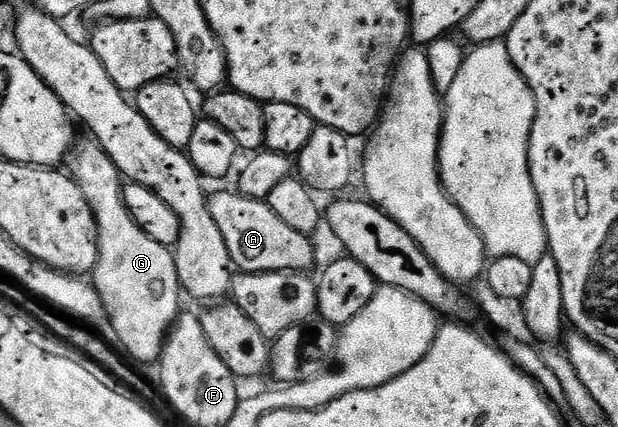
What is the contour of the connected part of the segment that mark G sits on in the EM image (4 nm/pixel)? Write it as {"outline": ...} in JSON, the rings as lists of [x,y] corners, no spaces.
{"outline":[[[79,141],[72,146],[71,153],[65,160],[65,167],[81,189],[81,193],[85,193],[85,201],[89,201],[89,209],[93,209],[95,224],[99,230],[99,256],[95,262],[93,282],[103,302],[106,318],[109,323],[111,319],[111,327],[119,338],[118,346],[132,360],[140,364],[154,364],[163,352],[163,346],[167,344],[167,334],[181,314],[181,306],[179,307],[181,288],[177,277],[175,252],[172,248],[161,245],[161,241],[153,241],[153,237],[149,237],[149,233],[145,233],[145,229],[141,229],[141,225],[133,221],[133,213],[129,213],[123,200],[125,180],[119,174],[117,165],[113,165],[109,153],[105,153],[105,149],[101,149],[99,143],[86,142]]]}

